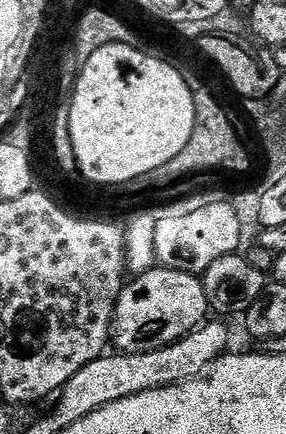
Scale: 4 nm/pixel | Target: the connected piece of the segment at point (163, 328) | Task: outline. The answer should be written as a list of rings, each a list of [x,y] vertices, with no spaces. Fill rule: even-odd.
[[[164,267],[147,270],[141,276],[134,276],[133,282],[126,284],[117,301],[117,311],[113,315],[112,340],[116,348],[123,353],[150,353],[181,341],[206,320],[210,312],[207,295],[203,291],[201,277],[195,273],[184,273]]]

